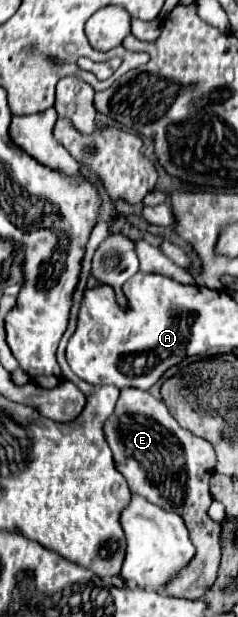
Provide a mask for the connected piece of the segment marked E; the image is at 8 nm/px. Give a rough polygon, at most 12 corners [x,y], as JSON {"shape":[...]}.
{"shape":[[121,390],[105,436],[129,488],[197,548],[167,592],[203,598],[221,562],[213,446],[163,400]]}

